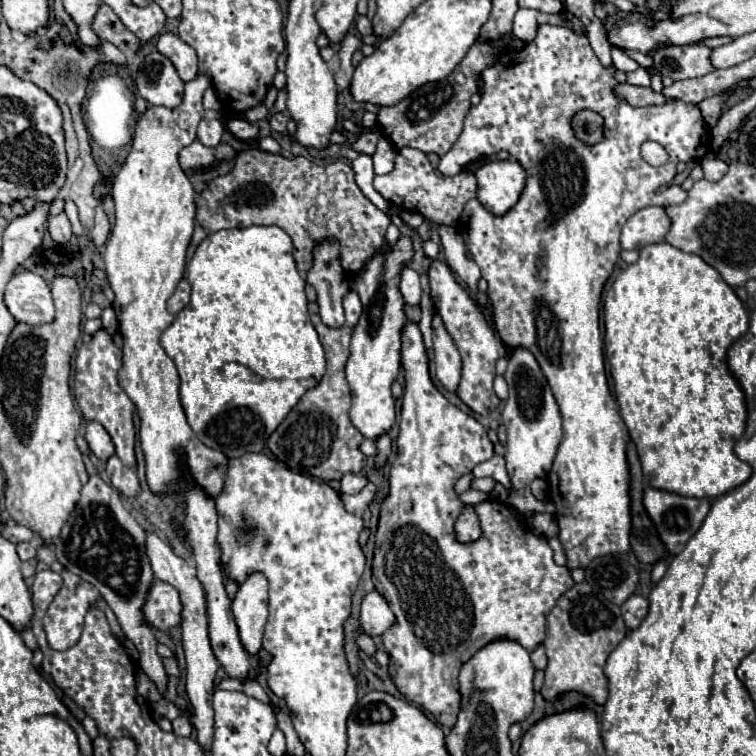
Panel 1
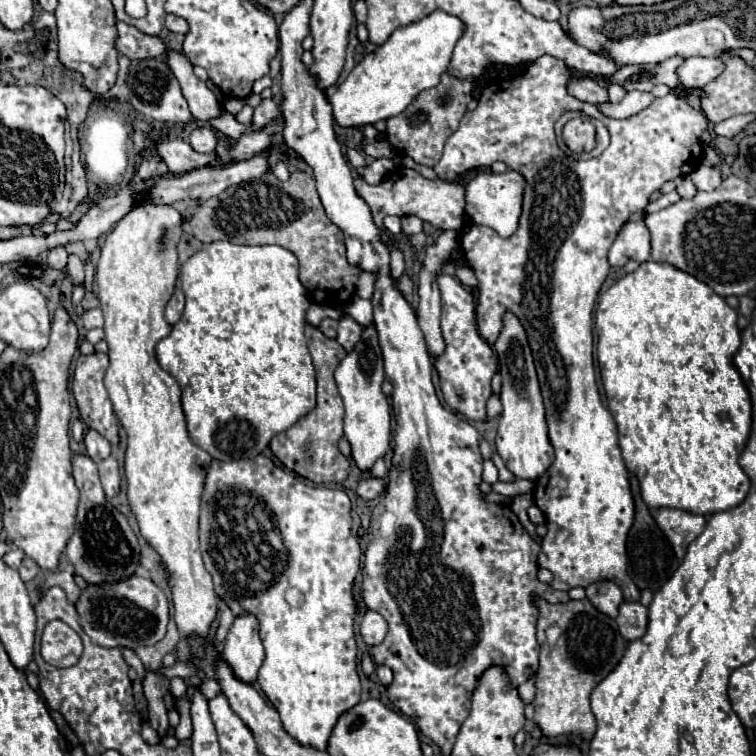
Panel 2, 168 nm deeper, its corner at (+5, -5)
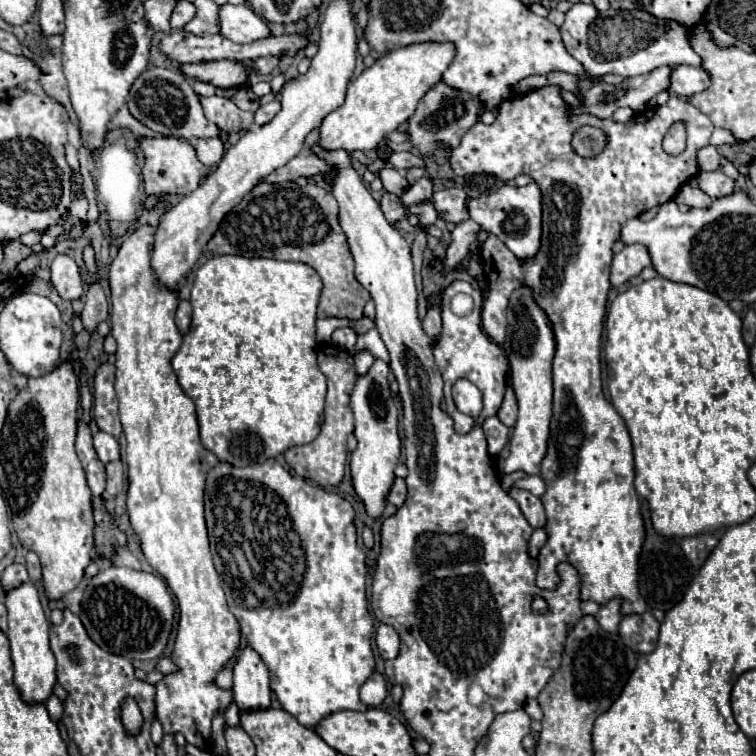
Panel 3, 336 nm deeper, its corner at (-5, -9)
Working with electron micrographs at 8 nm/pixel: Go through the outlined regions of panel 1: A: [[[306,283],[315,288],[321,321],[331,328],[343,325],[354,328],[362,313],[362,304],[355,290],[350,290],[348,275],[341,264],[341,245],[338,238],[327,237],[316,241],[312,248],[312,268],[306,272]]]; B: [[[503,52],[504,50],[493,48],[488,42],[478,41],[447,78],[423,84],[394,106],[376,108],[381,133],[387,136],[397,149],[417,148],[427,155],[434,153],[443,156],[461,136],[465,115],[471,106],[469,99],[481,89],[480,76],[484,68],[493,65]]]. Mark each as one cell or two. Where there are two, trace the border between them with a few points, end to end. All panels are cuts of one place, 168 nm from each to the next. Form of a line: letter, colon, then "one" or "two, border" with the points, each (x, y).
A: two, border (349, 288), (341, 298), (345, 324)
B: one

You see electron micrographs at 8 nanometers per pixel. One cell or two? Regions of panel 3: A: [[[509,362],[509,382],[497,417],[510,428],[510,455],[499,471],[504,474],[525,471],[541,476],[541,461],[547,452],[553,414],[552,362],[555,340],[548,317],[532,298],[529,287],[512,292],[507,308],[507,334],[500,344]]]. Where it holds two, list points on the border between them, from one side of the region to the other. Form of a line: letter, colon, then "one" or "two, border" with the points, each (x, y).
A: two, border (509, 382), (517, 406), (515, 422), (511, 429)

